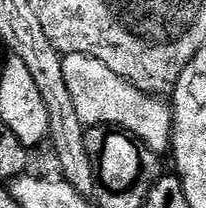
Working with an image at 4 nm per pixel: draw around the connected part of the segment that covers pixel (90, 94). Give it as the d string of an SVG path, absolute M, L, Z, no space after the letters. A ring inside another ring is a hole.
M67 53L62 58L62 65L63 65L63 75L64 79L67 81L68 91L71 92L72 102L75 104L76 107L76 114L78 114L79 119L82 120L82 123L86 127L91 127L91 125L112 125L108 127L117 127L119 130L125 131L127 134L133 135L145 148L150 148L154 153L162 153L171 148L172 145L172 113L171 110L168 108L167 102L166 105L164 102L165 100L159 99L157 96L154 95L147 95L143 90L139 89L137 85L131 83L127 78L119 75L109 64L108 66L105 65L102 61L97 61L97 56L88 54L88 53Z

